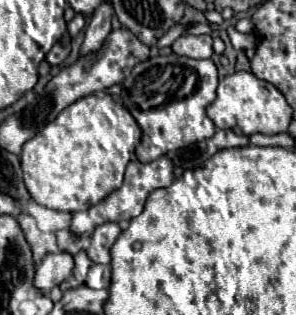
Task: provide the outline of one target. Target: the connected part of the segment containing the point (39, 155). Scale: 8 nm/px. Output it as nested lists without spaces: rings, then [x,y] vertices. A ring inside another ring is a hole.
[[[109,93],[87,95],[63,109],[55,121],[23,145],[25,187],[39,205],[67,213],[85,211],[121,187],[127,163],[135,159],[139,139],[139,125]]]

